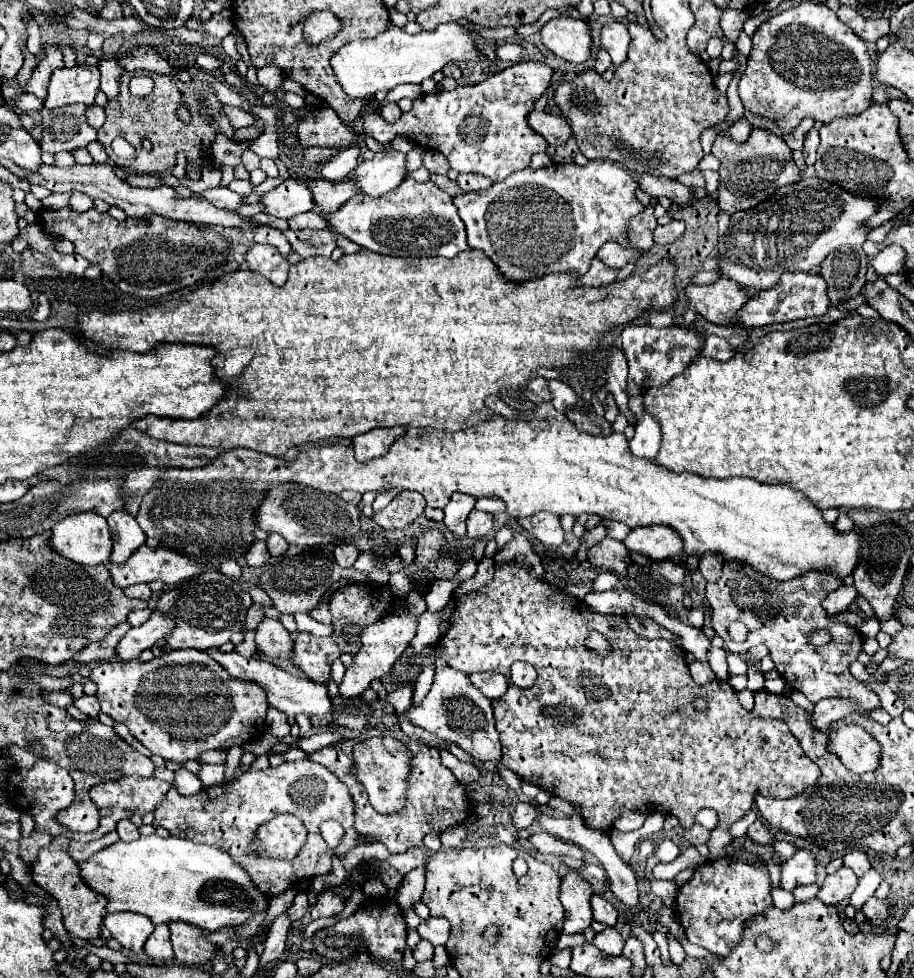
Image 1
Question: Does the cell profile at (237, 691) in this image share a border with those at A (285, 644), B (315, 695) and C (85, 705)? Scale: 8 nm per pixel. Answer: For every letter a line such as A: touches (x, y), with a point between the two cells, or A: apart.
A: apart
B: touches (239, 678)
C: touches (98, 702)

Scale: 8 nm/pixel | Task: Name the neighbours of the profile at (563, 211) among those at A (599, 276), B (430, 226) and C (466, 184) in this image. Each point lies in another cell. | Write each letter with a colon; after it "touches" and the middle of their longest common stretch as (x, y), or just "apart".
A: touches (589, 266)
B: touches (462, 222)
C: touches (479, 190)

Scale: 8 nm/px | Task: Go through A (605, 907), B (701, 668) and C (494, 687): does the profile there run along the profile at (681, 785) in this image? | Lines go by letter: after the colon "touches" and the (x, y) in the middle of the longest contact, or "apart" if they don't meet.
A: apart
B: touches (695, 682)
C: touches (488, 671)

